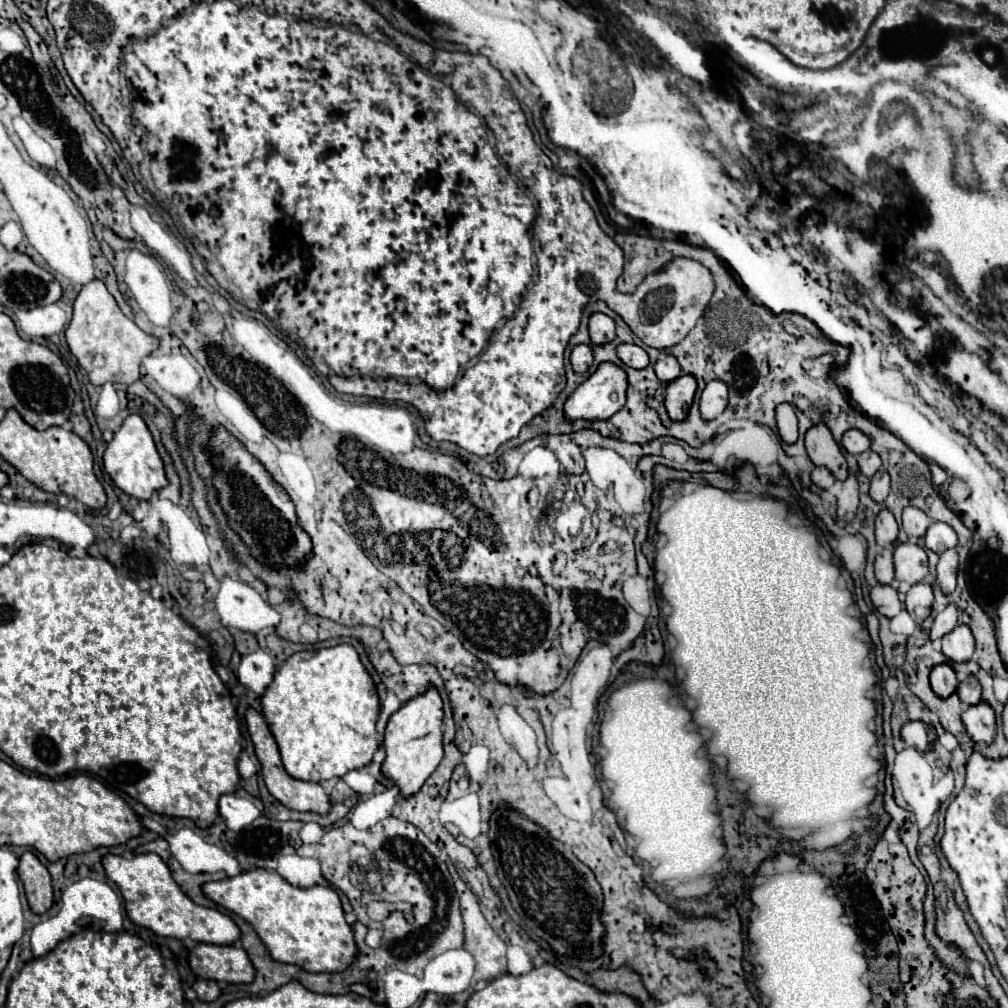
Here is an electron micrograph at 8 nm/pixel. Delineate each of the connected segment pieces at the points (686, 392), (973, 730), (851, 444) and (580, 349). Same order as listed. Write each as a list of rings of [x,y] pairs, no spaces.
[[[681,375],[675,381],[671,381],[671,385],[667,385],[665,407],[673,421],[683,421],[687,417],[695,397],[695,389],[697,389],[697,383],[691,375]]]
[[[981,701],[979,705],[969,707],[967,711],[963,711],[963,723],[967,729],[967,735],[975,741],[975,743],[993,743],[995,737],[995,711]]]
[[[849,429],[845,435],[843,435],[843,447],[853,453],[853,455],[859,455],[859,453],[865,453],[871,445],[869,437],[865,433],[859,433],[857,429]]]
[[[577,345],[571,353],[571,365],[575,373],[585,373],[593,363],[593,351],[589,345]]]

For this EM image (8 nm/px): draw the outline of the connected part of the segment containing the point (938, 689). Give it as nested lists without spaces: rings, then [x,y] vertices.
[[[943,663],[931,671],[931,687],[941,699],[947,699],[949,695],[955,693],[957,677],[955,677],[955,671],[951,669],[951,665]]]

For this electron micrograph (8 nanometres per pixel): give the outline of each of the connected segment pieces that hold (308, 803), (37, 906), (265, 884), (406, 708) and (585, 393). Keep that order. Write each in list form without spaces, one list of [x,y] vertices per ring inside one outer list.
[[[247,707],[245,711],[245,721],[247,721],[247,731],[249,731],[249,737],[255,745],[255,755],[261,763],[261,771],[263,771],[263,781],[269,789],[269,793],[281,801],[285,807],[289,809],[295,809],[295,811],[313,811],[313,813],[327,813],[327,809],[331,807],[331,799],[329,795],[325,793],[325,789],[319,785],[319,783],[305,783],[305,781],[299,781],[299,779],[293,779],[287,775],[287,771],[283,769],[283,763],[281,763],[281,755],[279,755],[279,749],[277,749],[277,743],[263,719],[263,715],[251,707]]]
[[[25,851],[19,857],[17,875],[23,881],[31,911],[43,915],[53,905],[53,887],[51,887],[49,871],[31,851]]]
[[[251,869],[235,877],[205,883],[203,895],[215,901],[217,905],[225,907],[227,911],[235,913],[237,917],[245,919],[257,931],[269,955],[279,963],[293,963],[293,965],[299,965],[301,969],[307,969],[309,973],[335,973],[335,971],[347,969],[351,961],[357,957],[357,945],[353,939],[353,931],[345,921],[339,895],[331,887],[313,885],[307,889],[299,889],[299,887],[289,885],[277,871]]]
[[[437,689],[431,693],[423,693],[423,697],[415,697],[415,701],[407,701],[401,709],[397,709],[387,723],[385,729],[385,761],[381,765],[381,773],[393,781],[403,797],[415,795],[425,779],[437,769],[439,761],[443,759],[443,701]]]
[[[601,363],[599,369],[583,381],[565,401],[563,413],[567,421],[599,421],[613,417],[625,407],[627,377],[625,371],[613,363]]]

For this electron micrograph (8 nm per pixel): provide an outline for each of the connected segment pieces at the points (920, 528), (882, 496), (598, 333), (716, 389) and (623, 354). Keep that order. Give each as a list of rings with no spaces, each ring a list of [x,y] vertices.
[[[907,507],[903,511],[903,529],[909,537],[923,537],[927,533],[931,525],[931,519],[921,511],[921,509],[915,509],[915,507]]]
[[[887,471],[875,473],[875,477],[871,479],[871,491],[869,491],[871,499],[877,501],[877,503],[883,503],[887,499],[887,495],[889,495],[889,483],[891,481],[889,481],[889,473]]]
[[[593,313],[589,319],[589,337],[593,345],[605,345],[615,339],[615,323],[603,313]]]
[[[711,381],[707,383],[707,387],[703,389],[701,395],[701,417],[705,421],[717,419],[729,401],[729,393],[727,393],[727,385],[723,385],[723,381]]]
[[[633,343],[619,345],[619,347],[617,347],[617,357],[619,357],[625,365],[629,365],[629,367],[633,367],[633,369],[645,369],[645,367],[649,365],[649,355],[647,355],[641,347],[637,347],[637,345],[633,345]]]

